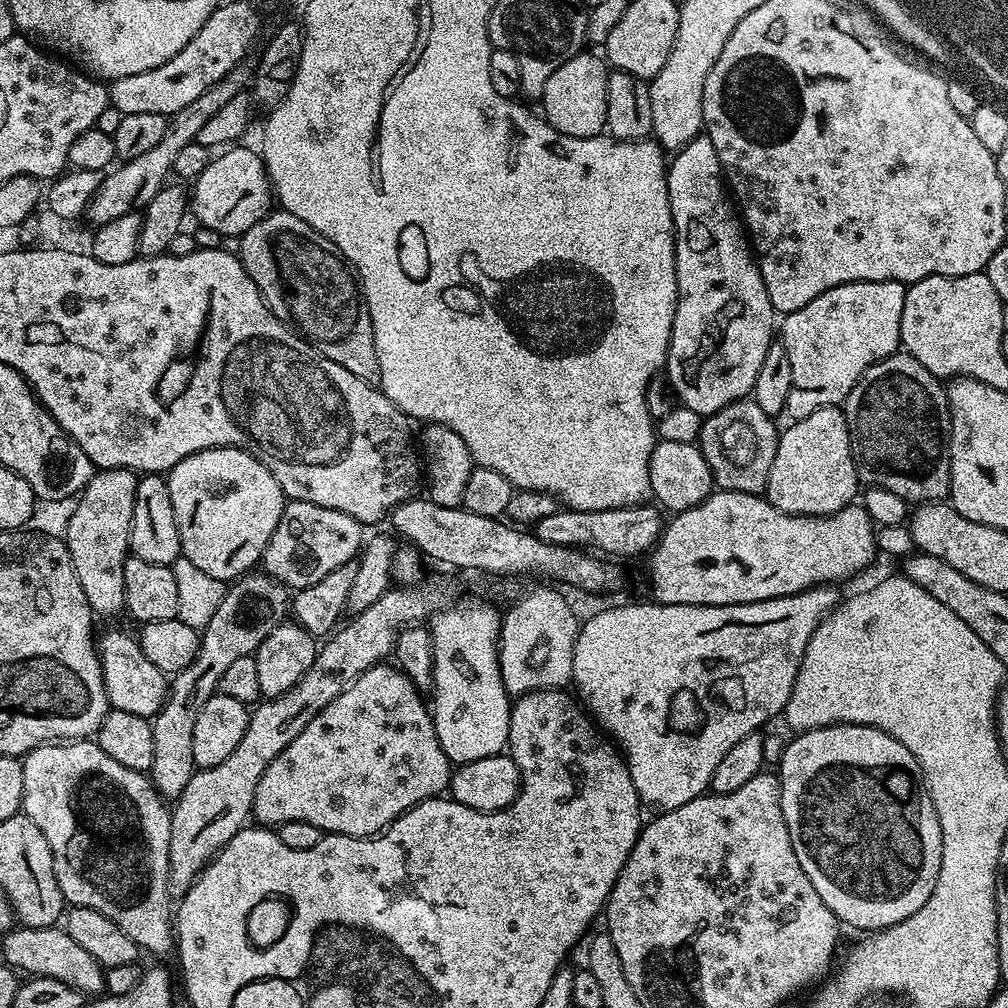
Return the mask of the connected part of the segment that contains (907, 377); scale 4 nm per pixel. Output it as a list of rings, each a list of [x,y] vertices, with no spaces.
[[[898,350],[893,356],[887,356],[867,368],[844,400],[842,411],[848,423],[852,457],[861,485],[888,490],[904,499],[909,506],[934,504],[949,499],[952,475],[948,439],[952,433],[952,415],[948,409],[948,393],[941,377],[930,374],[930,370],[926,370],[918,358]]]

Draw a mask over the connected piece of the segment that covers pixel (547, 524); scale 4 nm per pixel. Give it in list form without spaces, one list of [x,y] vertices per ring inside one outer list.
[[[629,506],[611,508],[610,510],[594,510],[593,512],[558,510],[554,514],[550,514],[550,518],[542,518],[536,523],[534,534],[547,544],[562,546],[563,548],[583,546],[585,549],[595,550],[608,558],[640,555],[643,557],[645,553],[655,548],[664,532],[666,523],[665,517],[660,517],[662,512],[659,507],[648,507]]]

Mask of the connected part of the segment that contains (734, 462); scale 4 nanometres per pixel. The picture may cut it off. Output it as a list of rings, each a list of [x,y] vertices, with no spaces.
[[[751,398],[736,400],[713,416],[704,417],[698,447],[710,466],[717,489],[745,492],[751,496],[767,489],[770,466],[774,466],[774,454],[780,441],[776,423],[777,421],[768,416],[766,410],[762,410],[762,406],[758,406]]]

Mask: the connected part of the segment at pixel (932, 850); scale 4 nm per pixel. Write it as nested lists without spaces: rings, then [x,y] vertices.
[[[831,724],[825,728],[815,728],[791,737],[784,745],[784,752],[778,765],[780,777],[780,801],[782,814],[786,818],[786,830],[790,830],[790,842],[794,846],[794,854],[798,854],[798,862],[802,870],[806,870],[806,878],[814,882],[814,890],[818,890],[818,898],[830,906],[841,925],[852,928],[865,928],[871,934],[882,928],[889,928],[906,918],[910,918],[930,898],[934,886],[938,882],[938,870],[942,866],[942,830],[938,822],[938,814],[932,805],[928,786],[924,782],[921,761],[916,752],[906,750],[902,742],[898,742],[890,734],[868,725]]]

